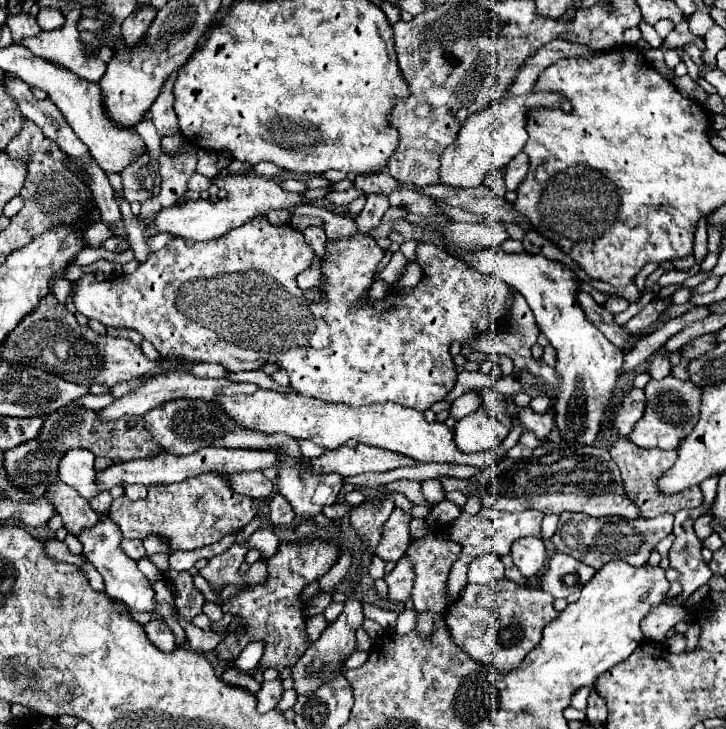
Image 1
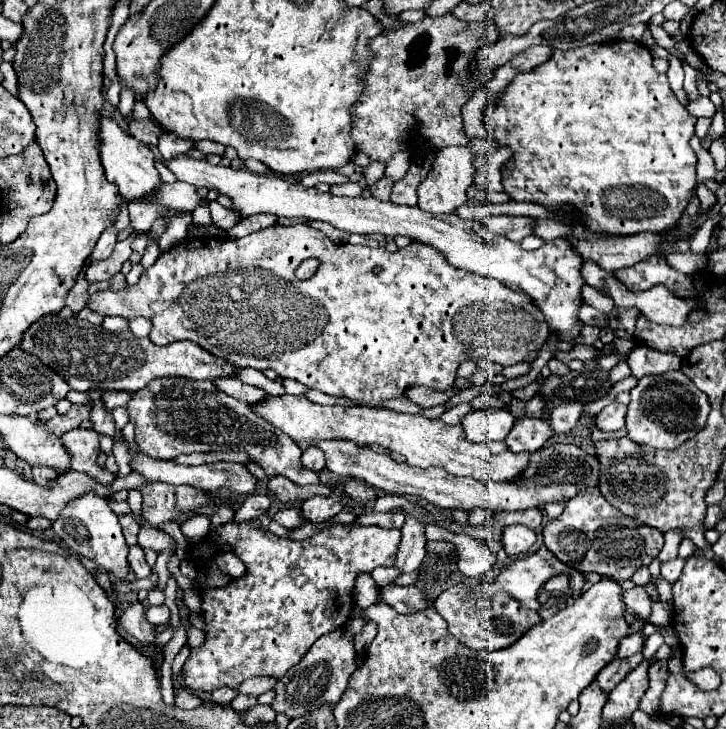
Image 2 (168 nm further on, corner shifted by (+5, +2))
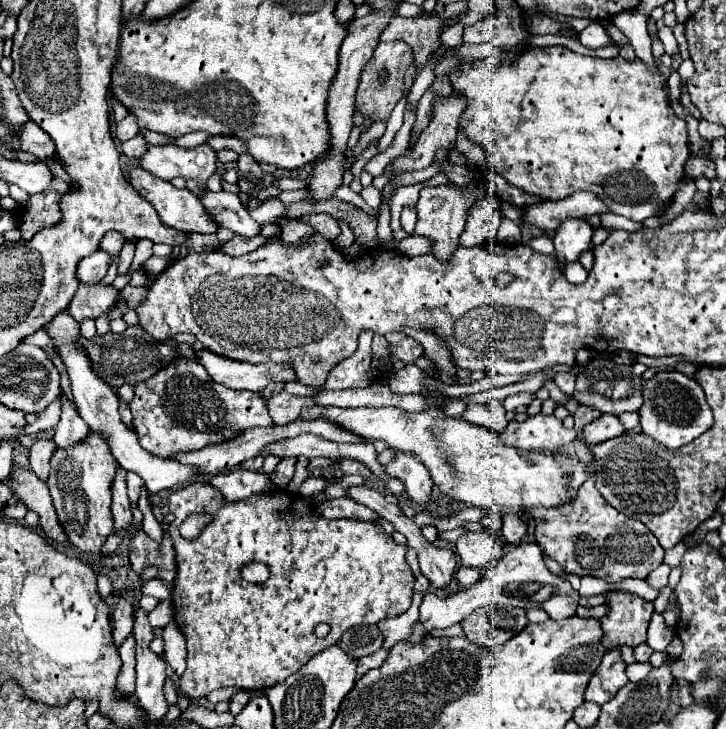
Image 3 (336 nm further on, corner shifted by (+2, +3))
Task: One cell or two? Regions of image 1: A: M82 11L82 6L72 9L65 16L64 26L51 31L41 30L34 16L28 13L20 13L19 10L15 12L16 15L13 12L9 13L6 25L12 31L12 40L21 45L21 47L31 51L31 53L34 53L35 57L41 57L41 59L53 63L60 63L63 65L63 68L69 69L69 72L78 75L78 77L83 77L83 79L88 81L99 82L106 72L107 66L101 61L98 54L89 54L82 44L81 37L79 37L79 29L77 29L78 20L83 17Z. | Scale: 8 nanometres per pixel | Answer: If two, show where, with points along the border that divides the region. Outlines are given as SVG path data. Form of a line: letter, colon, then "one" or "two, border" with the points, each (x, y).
A: two, border (41, 30), (32, 36), (23, 37), (16, 42)

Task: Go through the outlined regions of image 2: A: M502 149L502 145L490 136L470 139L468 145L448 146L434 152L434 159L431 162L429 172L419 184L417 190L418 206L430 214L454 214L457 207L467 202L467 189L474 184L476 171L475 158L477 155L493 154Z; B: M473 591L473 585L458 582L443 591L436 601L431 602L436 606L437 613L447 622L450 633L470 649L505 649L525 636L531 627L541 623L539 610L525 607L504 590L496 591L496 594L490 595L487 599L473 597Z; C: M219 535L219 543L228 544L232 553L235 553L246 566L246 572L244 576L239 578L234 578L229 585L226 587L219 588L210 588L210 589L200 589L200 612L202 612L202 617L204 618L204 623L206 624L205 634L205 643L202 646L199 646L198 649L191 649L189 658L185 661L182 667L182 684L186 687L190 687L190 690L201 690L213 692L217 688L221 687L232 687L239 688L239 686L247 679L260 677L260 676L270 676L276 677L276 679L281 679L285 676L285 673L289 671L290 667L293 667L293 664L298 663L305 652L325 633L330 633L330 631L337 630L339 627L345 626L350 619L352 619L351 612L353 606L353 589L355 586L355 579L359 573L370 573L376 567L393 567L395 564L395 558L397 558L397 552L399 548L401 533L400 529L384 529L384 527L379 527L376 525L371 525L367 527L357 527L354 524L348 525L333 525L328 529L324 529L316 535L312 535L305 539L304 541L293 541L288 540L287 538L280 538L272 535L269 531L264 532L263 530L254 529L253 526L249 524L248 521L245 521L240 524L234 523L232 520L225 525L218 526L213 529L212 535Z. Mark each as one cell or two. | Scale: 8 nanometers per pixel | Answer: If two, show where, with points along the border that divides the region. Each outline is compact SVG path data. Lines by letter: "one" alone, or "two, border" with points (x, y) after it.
A: one
B: one
C: one

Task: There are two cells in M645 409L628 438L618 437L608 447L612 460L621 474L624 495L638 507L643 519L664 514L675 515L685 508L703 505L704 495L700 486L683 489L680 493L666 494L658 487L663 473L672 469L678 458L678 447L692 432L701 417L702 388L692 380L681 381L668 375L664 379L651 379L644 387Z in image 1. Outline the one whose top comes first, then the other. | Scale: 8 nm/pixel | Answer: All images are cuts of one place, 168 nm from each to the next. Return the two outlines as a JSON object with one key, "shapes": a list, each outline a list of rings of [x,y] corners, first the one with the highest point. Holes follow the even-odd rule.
{"shapes":[[[[668,375],[660,380],[651,379],[643,390],[645,409],[628,440],[644,449],[678,450],[701,417],[702,388],[692,380],[681,381]]],[[[621,437],[610,444],[608,450],[620,471],[624,495],[638,507],[641,518],[652,519],[664,514],[675,515],[681,509],[703,505],[704,495],[700,486],[683,489],[680,493],[674,494],[662,493],[658,487],[658,480],[662,478],[663,473],[672,469],[674,462],[676,462],[677,450],[639,448],[628,438]]]]}

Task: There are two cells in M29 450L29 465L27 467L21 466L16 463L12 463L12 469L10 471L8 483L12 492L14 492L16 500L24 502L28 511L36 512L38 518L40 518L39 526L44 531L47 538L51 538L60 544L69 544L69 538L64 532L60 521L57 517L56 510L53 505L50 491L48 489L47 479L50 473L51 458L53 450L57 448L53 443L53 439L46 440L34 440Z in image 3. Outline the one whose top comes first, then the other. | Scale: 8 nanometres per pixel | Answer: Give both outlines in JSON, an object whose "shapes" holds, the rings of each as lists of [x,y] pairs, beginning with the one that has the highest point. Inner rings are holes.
{"shapes":[[[[53,439],[46,440],[34,440],[32,441],[32,446],[29,450],[29,468],[33,470],[33,473],[36,474],[37,478],[47,481],[53,450],[57,448],[53,443]]],[[[12,463],[8,483],[16,500],[24,502],[28,511],[36,512],[40,518],[39,526],[47,538],[69,544],[69,538],[57,517],[47,481],[37,478],[29,466]]]]}

